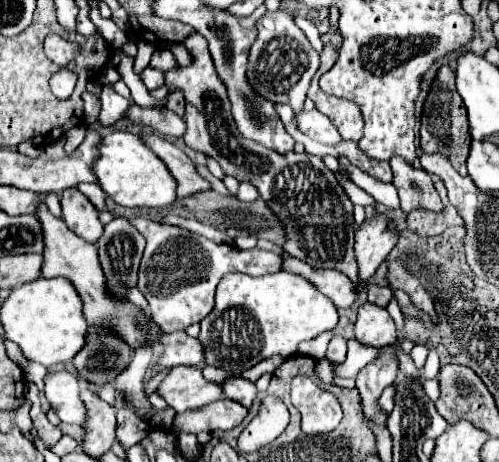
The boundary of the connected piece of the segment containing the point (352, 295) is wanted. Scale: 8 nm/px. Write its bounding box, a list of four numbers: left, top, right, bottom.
[283,256,359,308]

